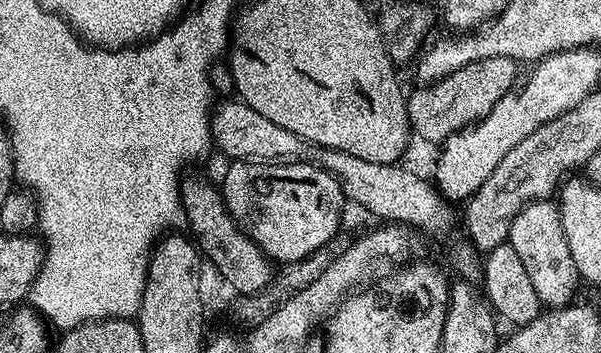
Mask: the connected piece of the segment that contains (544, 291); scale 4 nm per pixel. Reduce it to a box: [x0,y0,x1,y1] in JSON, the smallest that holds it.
[507,200,581,307]

